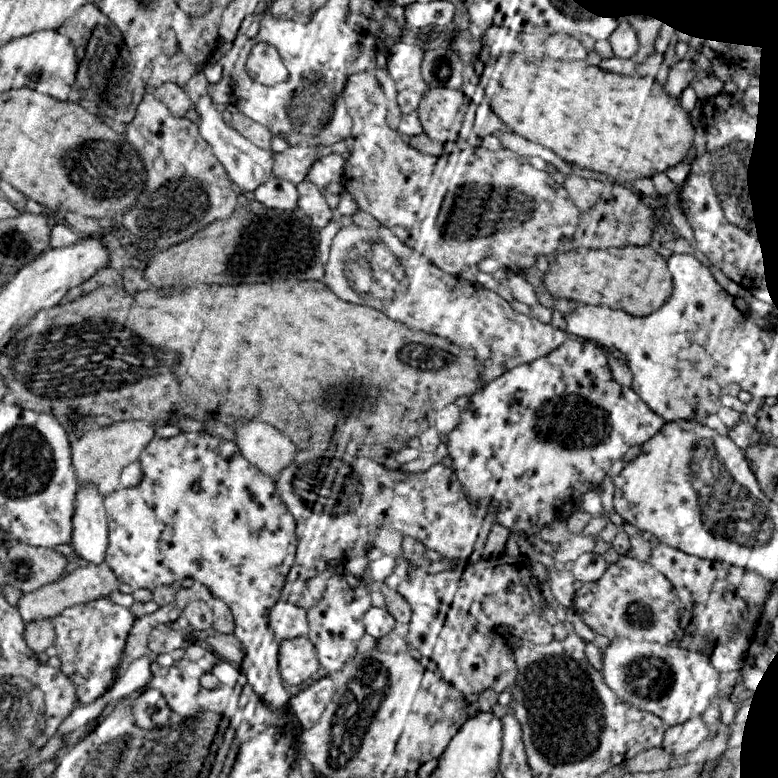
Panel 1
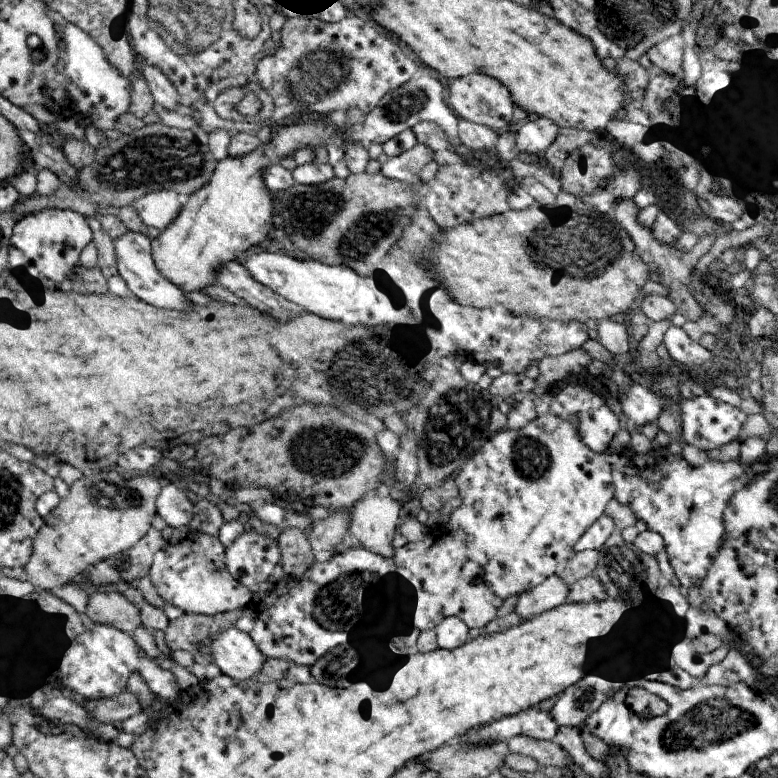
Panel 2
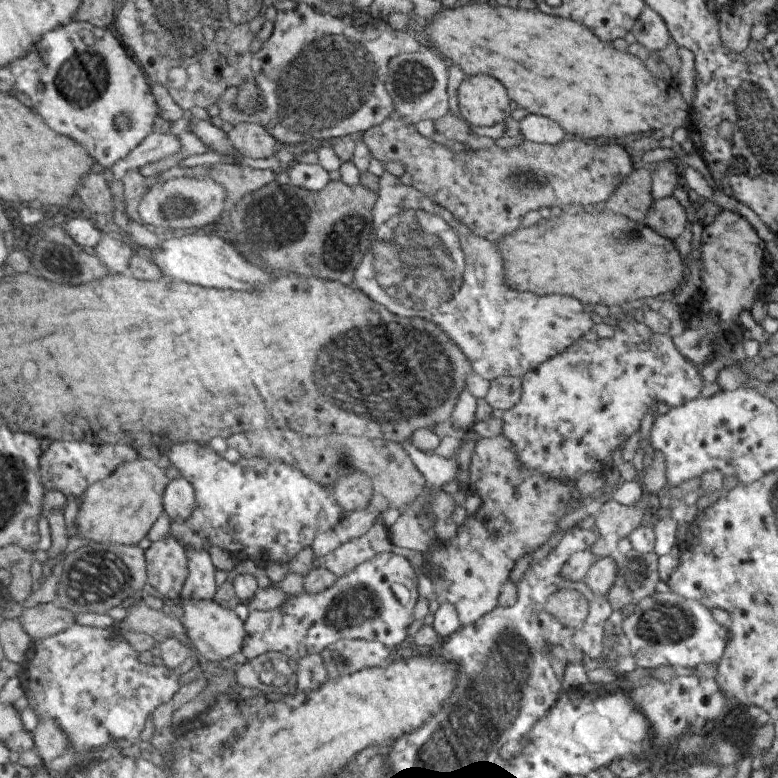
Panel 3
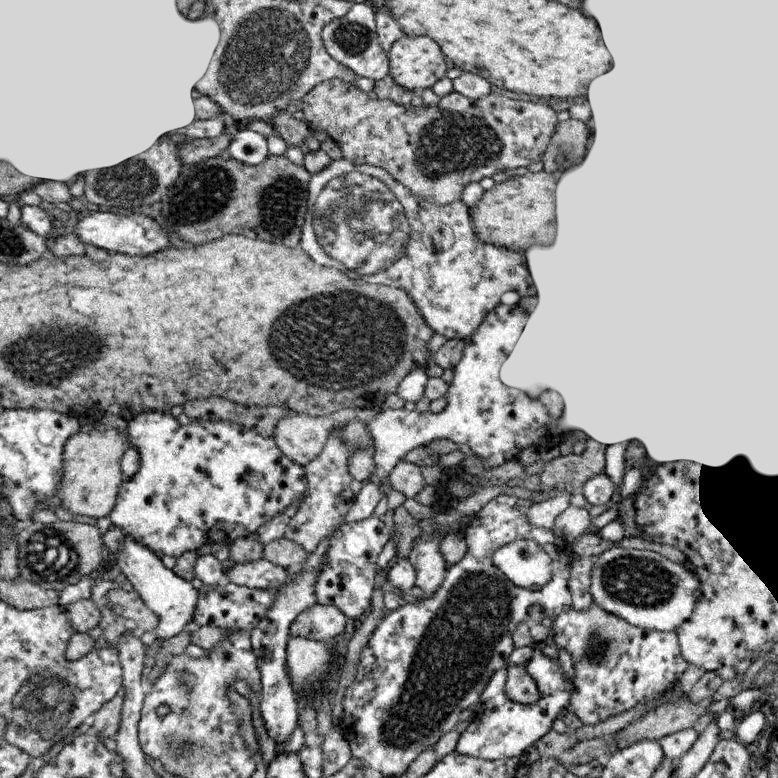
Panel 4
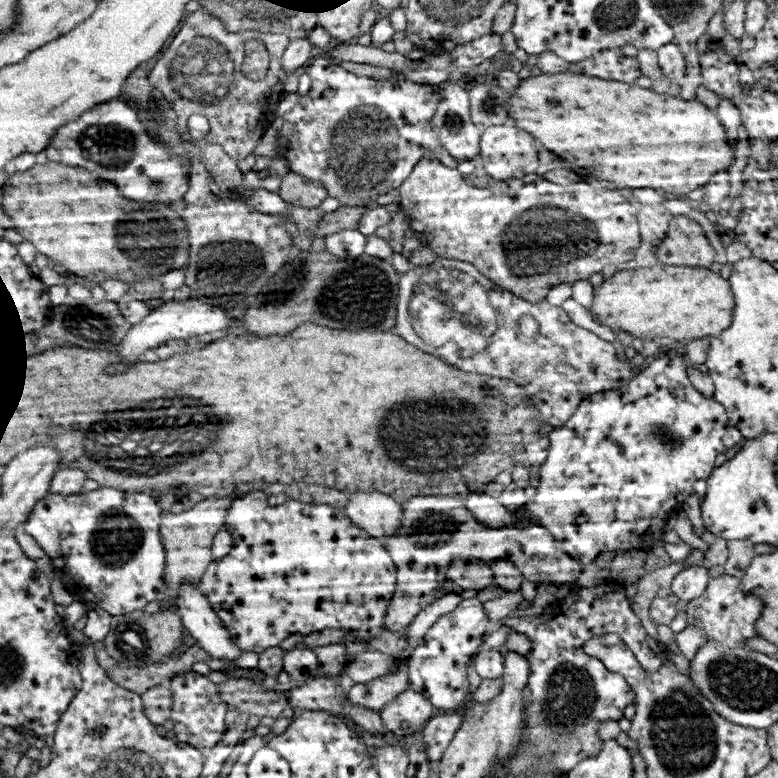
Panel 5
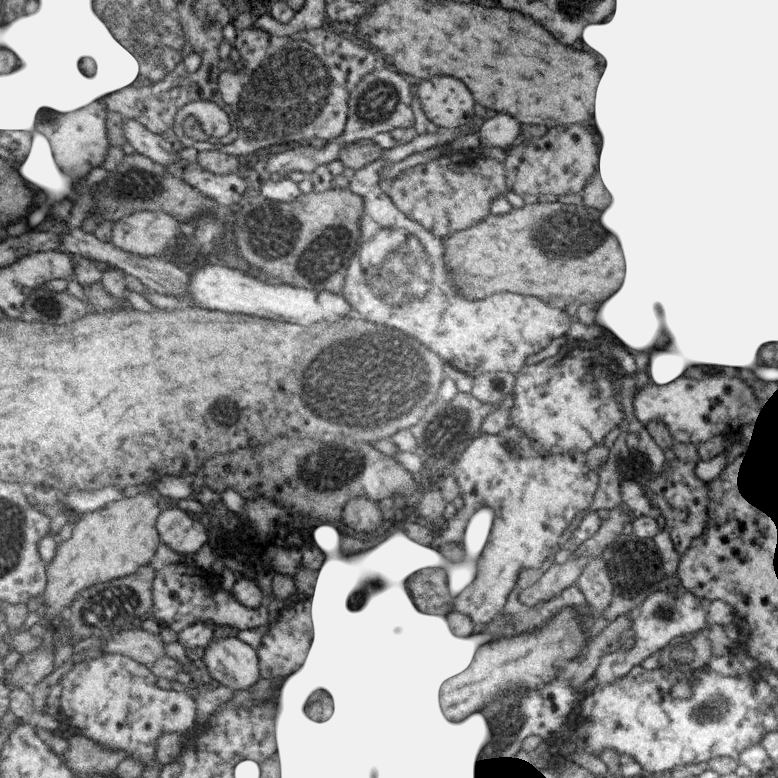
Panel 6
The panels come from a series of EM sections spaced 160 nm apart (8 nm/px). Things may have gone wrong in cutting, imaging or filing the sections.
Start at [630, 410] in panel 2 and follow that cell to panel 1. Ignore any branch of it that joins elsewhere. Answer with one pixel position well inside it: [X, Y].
[689, 488]

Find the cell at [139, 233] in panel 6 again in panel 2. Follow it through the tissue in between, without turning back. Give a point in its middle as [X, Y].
[159, 210]

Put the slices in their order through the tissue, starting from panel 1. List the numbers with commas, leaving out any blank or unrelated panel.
1, 5, 4, 3, 6, 2

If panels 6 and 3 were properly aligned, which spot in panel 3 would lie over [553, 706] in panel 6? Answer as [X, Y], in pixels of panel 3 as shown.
[539, 711]

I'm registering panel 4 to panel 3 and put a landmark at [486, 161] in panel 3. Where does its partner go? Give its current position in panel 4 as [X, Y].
[426, 123]

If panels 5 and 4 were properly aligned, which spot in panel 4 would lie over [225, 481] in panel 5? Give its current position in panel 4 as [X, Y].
[133, 394]

